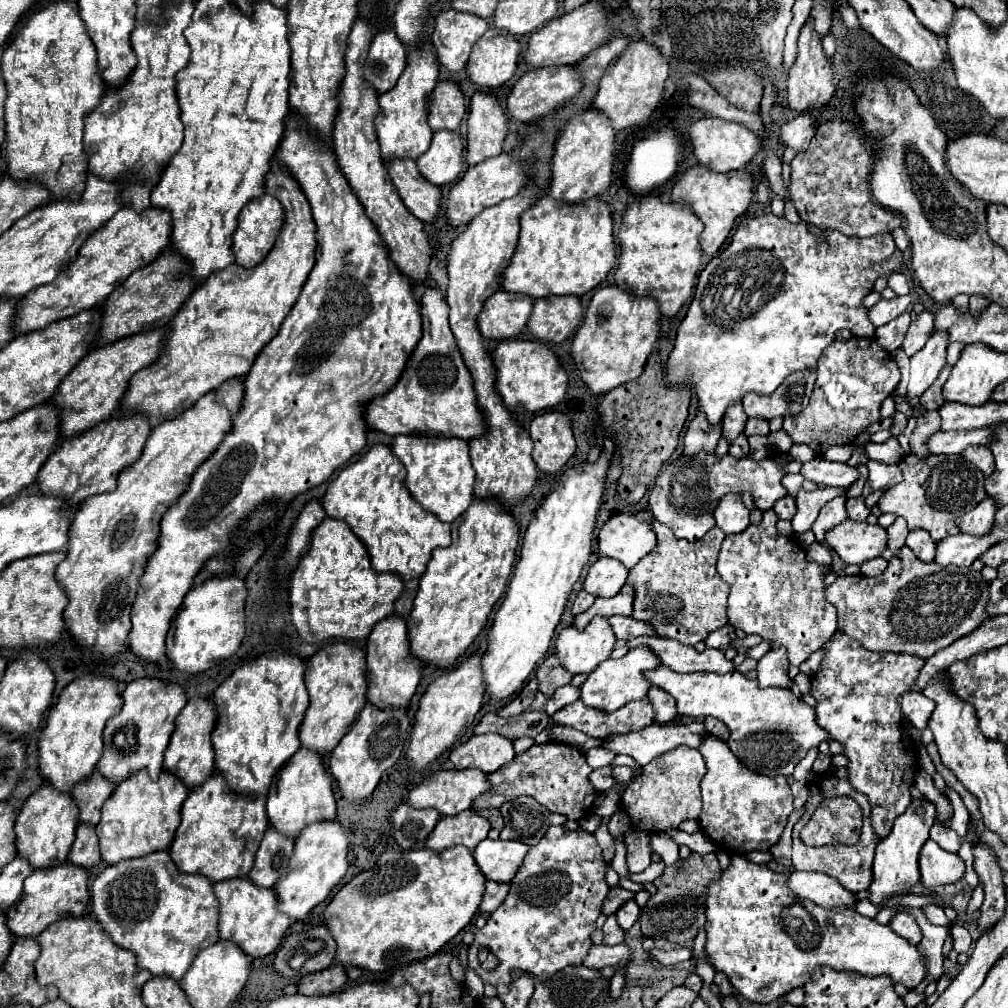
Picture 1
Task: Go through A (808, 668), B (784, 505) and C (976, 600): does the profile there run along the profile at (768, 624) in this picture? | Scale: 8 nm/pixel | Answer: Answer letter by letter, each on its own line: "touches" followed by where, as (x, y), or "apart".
A: touches (809, 655)
B: touches (775, 514)
C: touches (833, 606)

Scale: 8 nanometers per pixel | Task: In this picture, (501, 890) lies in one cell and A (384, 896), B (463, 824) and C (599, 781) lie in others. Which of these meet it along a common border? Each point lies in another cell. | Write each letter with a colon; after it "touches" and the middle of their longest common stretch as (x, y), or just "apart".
A: touches (482, 896)
B: apart
C: apart

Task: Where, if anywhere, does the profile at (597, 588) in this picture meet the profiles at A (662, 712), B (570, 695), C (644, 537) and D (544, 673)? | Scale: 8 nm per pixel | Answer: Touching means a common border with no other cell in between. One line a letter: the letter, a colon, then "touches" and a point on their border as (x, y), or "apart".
A: apart
B: apart
C: touches (616, 560)
D: apart

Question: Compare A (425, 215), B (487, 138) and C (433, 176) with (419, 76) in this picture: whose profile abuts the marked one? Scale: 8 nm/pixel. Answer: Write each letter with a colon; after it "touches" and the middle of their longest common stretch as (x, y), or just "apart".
A: touches (401, 159)
B: apart
C: touches (428, 148)

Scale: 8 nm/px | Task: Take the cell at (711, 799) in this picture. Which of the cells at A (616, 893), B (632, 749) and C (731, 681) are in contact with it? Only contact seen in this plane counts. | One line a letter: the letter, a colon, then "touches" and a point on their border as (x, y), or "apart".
A: apart
B: touches (702, 740)
C: touches (751, 769)

